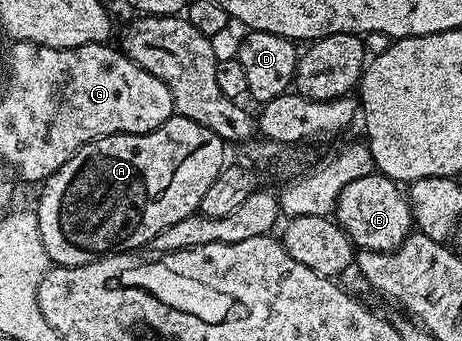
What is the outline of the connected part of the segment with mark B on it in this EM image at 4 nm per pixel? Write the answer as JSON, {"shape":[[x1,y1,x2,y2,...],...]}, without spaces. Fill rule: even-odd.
{"shape":[[375,171,364,175,364,179,348,183,348,187,340,191,333,216,358,249,390,253,412,232,414,216,410,213,410,203,407,194,398,189,401,189,399,182]]}

